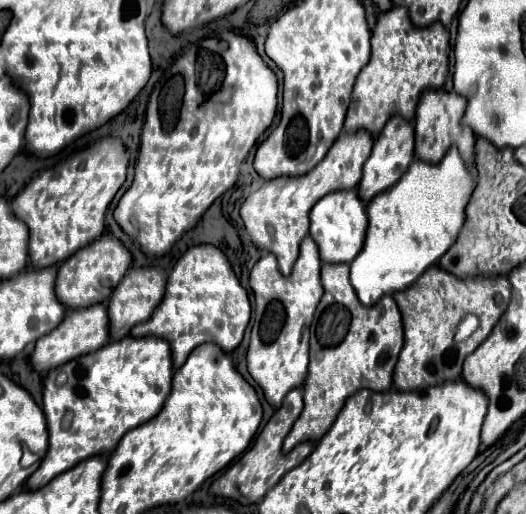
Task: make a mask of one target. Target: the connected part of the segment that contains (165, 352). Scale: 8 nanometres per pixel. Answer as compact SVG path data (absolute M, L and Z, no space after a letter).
M127 336L51 370L43 388L49 448L39 468L27 478L27 488L37 490L91 456L109 456L125 432L159 414L169 396L171 378L171 348L155 336L141 340Z

